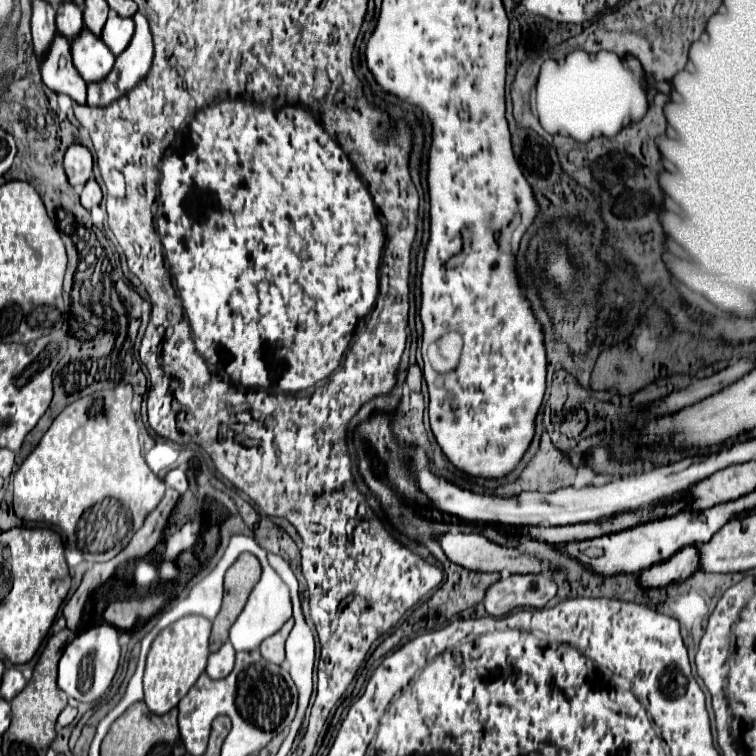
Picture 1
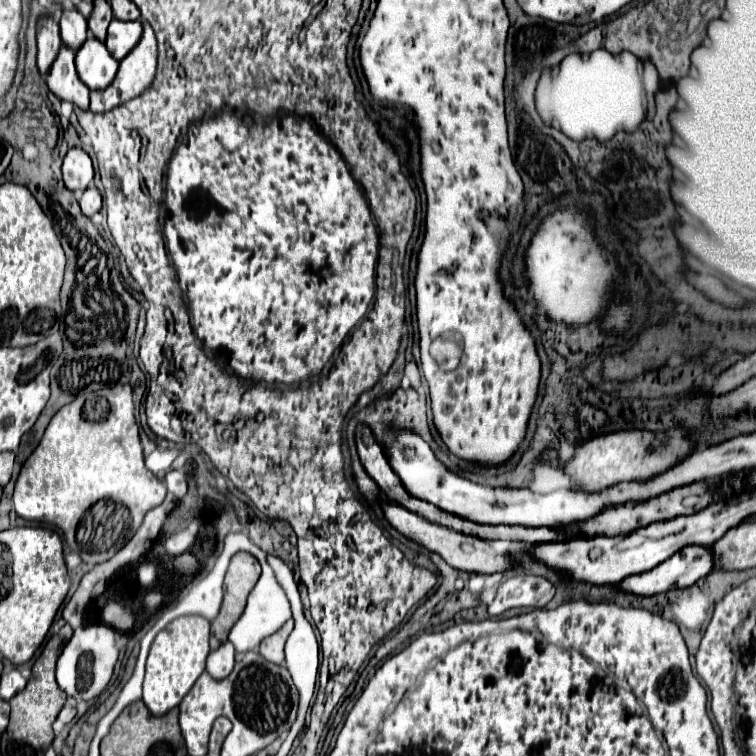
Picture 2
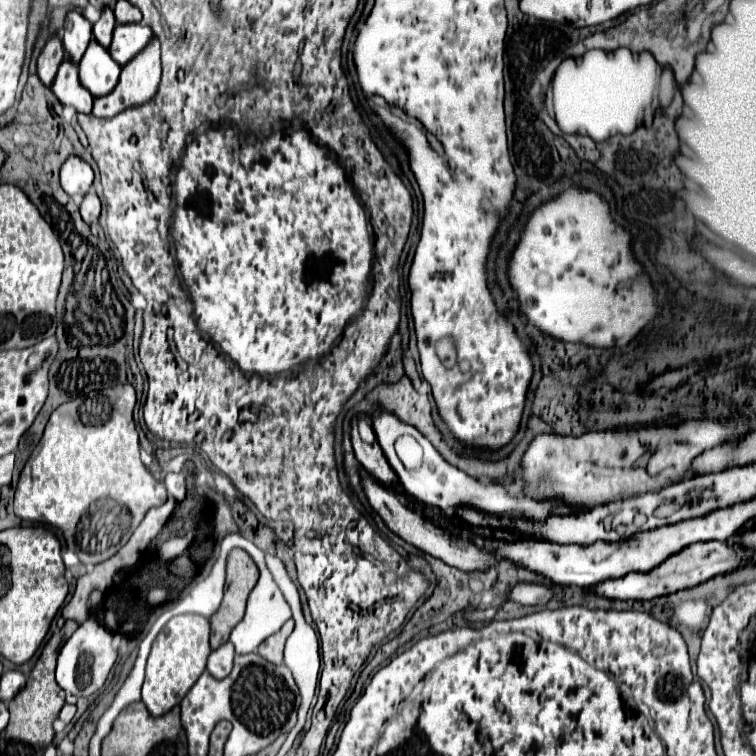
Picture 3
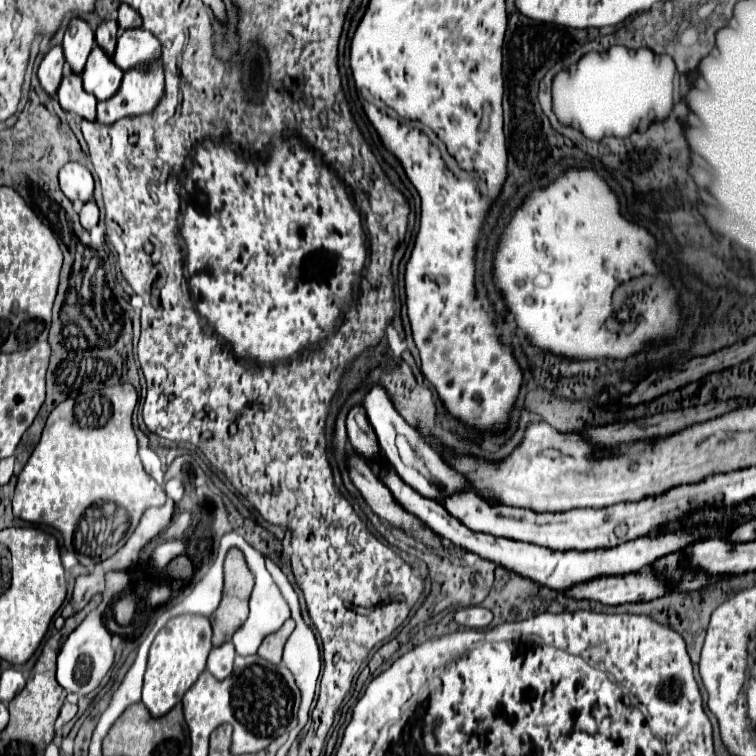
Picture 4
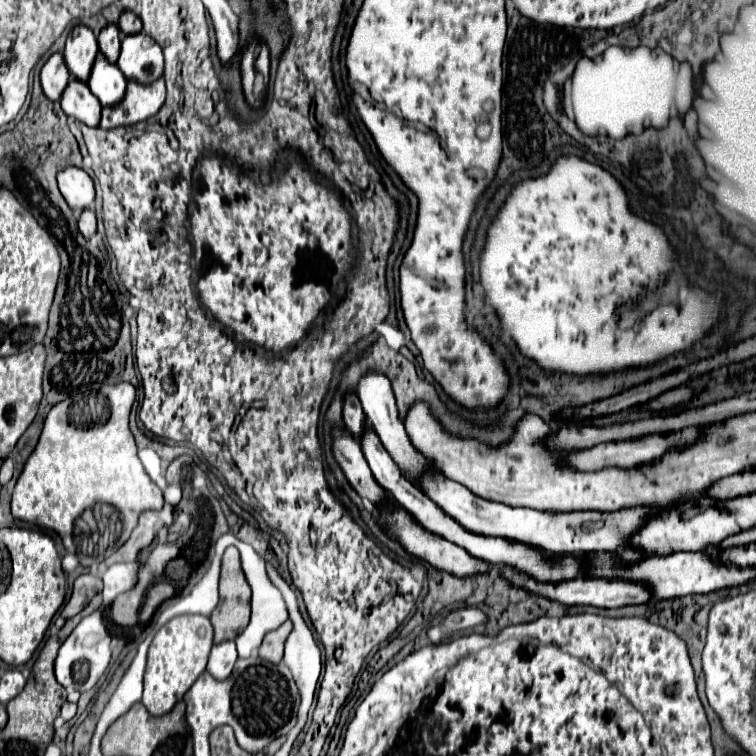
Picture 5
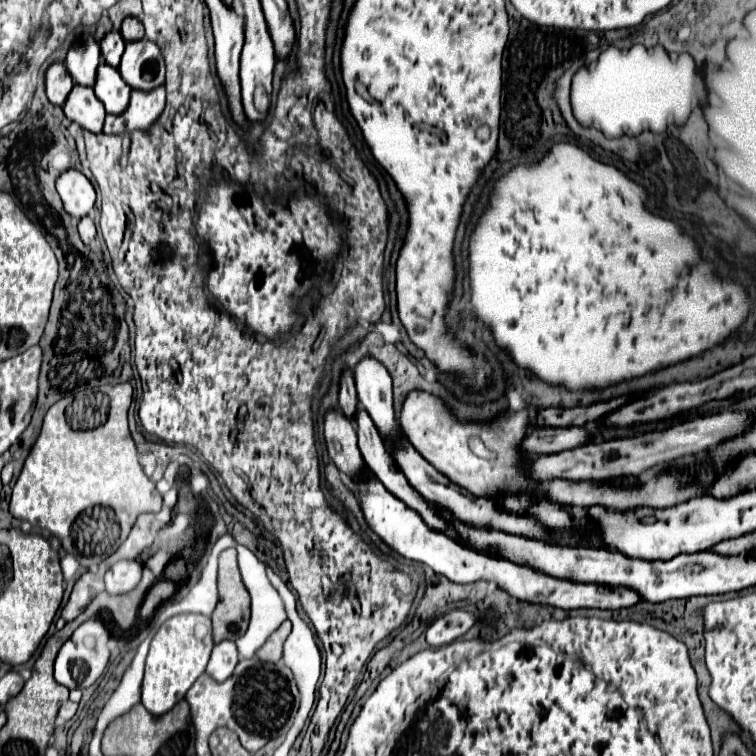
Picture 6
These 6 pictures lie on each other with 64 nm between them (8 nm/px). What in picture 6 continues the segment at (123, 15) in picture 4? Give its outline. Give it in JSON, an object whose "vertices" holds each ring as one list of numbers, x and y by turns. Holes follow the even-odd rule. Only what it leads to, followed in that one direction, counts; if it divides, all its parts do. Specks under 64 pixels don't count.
{"vertices":[[126,18,122,22,122,30,120,30,122,38,126,42,132,42,132,40,142,40,144,38,144,26,142,22,138,22,136,18]]}

